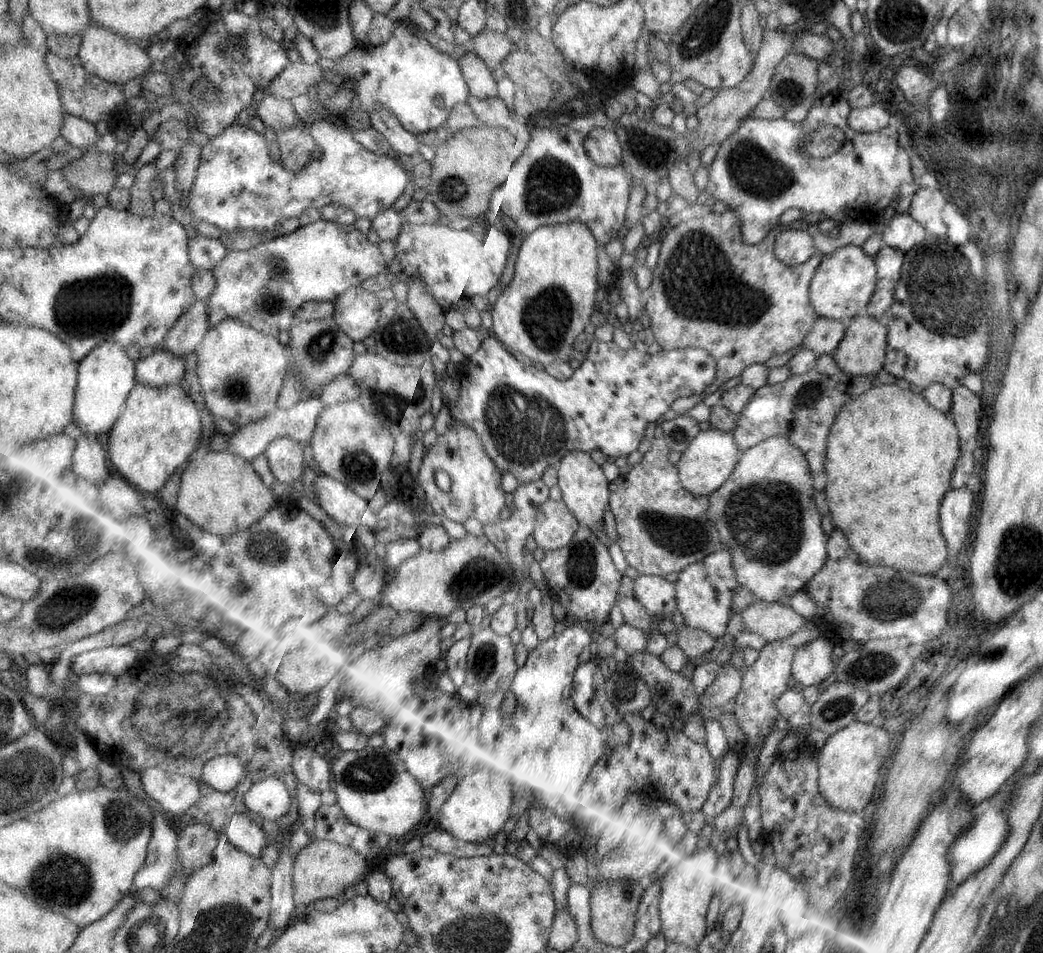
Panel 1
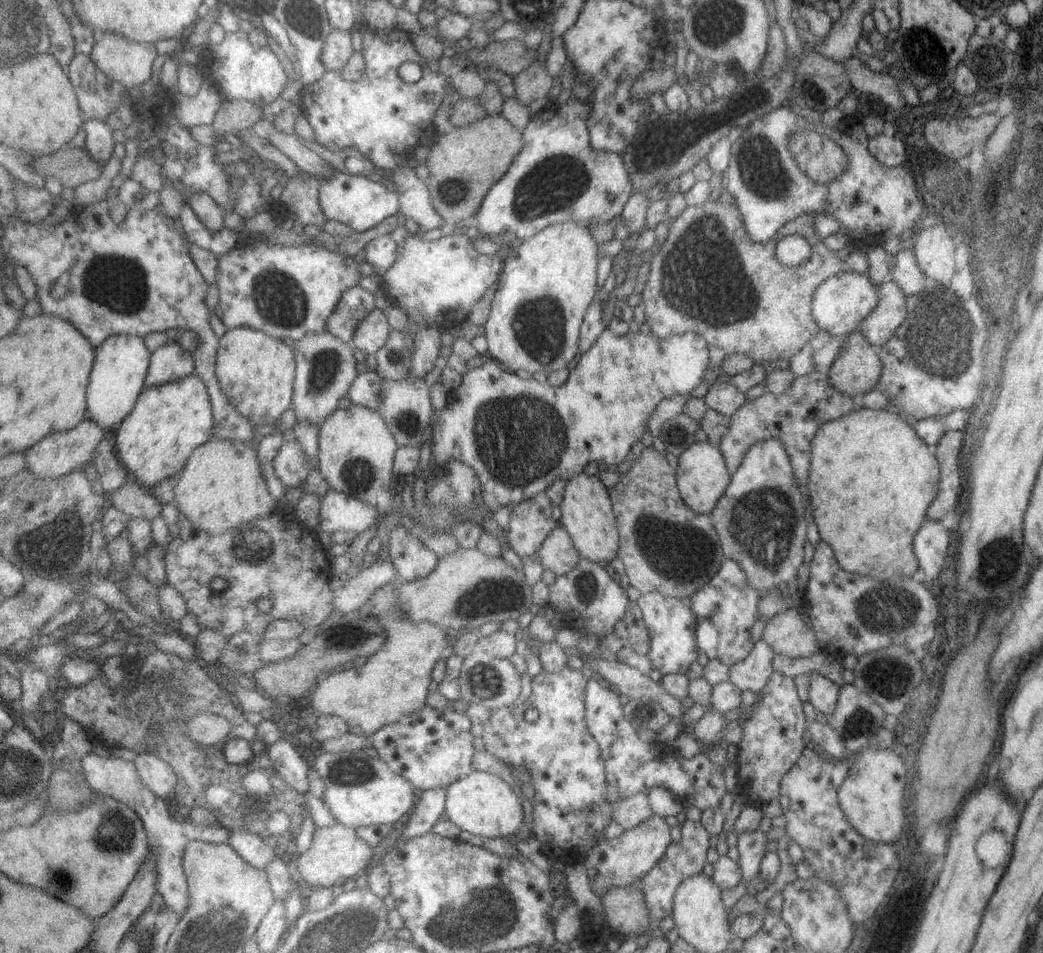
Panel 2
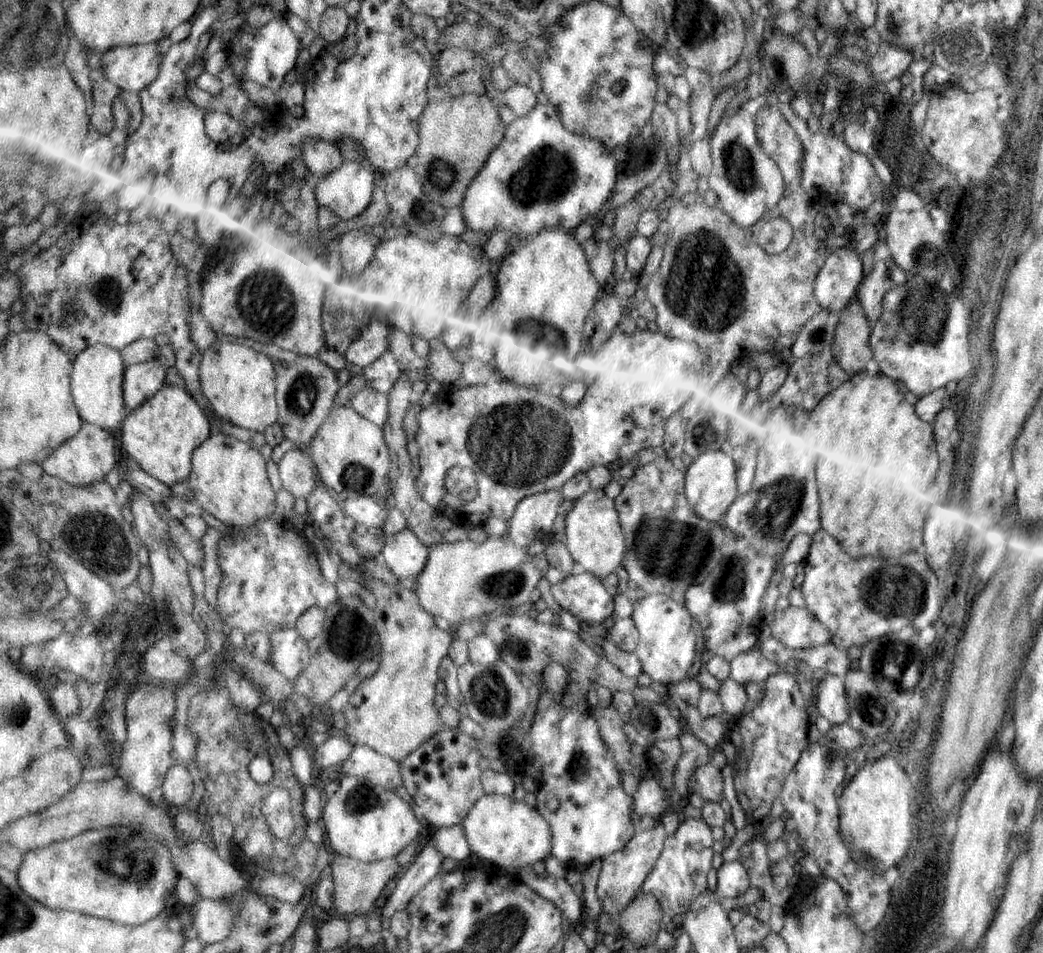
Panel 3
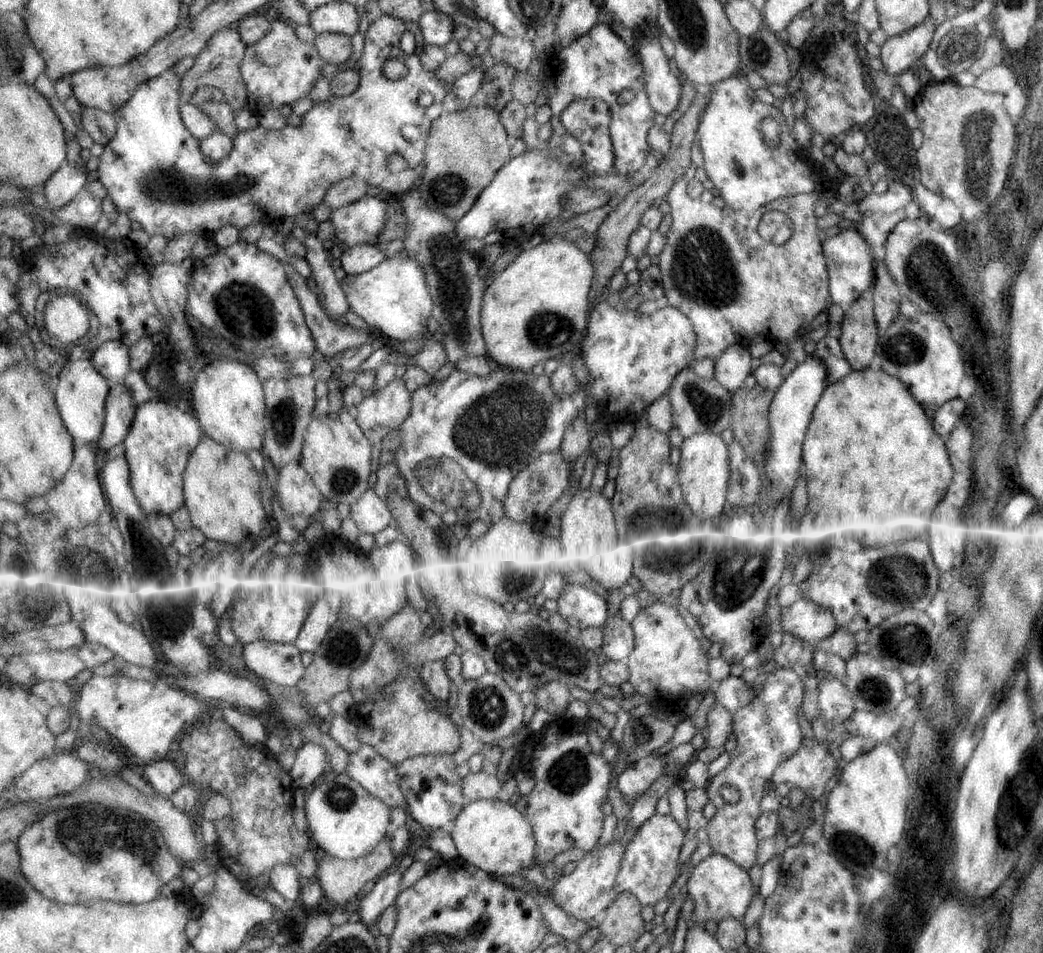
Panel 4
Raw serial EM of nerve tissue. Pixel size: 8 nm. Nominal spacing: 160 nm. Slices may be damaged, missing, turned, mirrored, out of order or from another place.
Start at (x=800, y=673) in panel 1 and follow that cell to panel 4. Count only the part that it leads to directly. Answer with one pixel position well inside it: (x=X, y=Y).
(x=836, y=704)

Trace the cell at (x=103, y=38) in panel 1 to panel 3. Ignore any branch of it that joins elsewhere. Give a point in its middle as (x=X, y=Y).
(x=134, y=67)

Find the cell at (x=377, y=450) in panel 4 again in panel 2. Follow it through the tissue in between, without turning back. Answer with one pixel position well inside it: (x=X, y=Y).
(x=368, y=390)

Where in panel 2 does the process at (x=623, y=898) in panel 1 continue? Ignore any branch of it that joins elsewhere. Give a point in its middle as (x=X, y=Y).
(x=627, y=909)

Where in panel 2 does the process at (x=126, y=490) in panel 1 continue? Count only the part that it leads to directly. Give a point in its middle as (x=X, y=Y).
(x=137, y=502)

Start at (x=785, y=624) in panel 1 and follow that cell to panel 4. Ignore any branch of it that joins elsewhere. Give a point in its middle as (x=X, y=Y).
(x=807, y=620)

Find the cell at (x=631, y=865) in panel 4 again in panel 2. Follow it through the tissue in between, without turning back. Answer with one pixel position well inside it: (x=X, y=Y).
(x=685, y=859)

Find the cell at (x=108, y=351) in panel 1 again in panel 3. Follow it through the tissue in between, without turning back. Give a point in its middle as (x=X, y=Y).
(x=98, y=385)

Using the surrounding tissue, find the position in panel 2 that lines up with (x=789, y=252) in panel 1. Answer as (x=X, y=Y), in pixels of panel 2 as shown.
(x=792, y=261)

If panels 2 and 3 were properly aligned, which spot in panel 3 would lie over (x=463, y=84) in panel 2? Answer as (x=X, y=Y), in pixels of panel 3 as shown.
(x=454, y=59)

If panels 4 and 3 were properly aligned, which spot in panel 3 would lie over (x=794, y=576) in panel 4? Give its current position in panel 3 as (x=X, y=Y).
(x=790, y=577)

